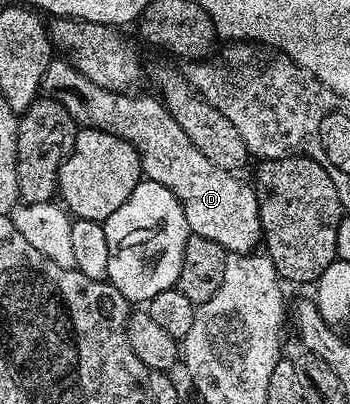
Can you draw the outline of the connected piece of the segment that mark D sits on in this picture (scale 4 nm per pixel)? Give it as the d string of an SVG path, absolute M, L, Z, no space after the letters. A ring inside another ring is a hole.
M62 57L51 58L42 78L41 94L64 105L79 128L95 127L131 143L142 162L143 176L164 185L164 189L178 198L193 234L216 241L216 245L228 253L253 252L259 246L262 226L253 186L247 180L245 183L238 179L242 177L235 172L212 165L212 161L188 141L188 133L176 125L161 98L101 88Z

